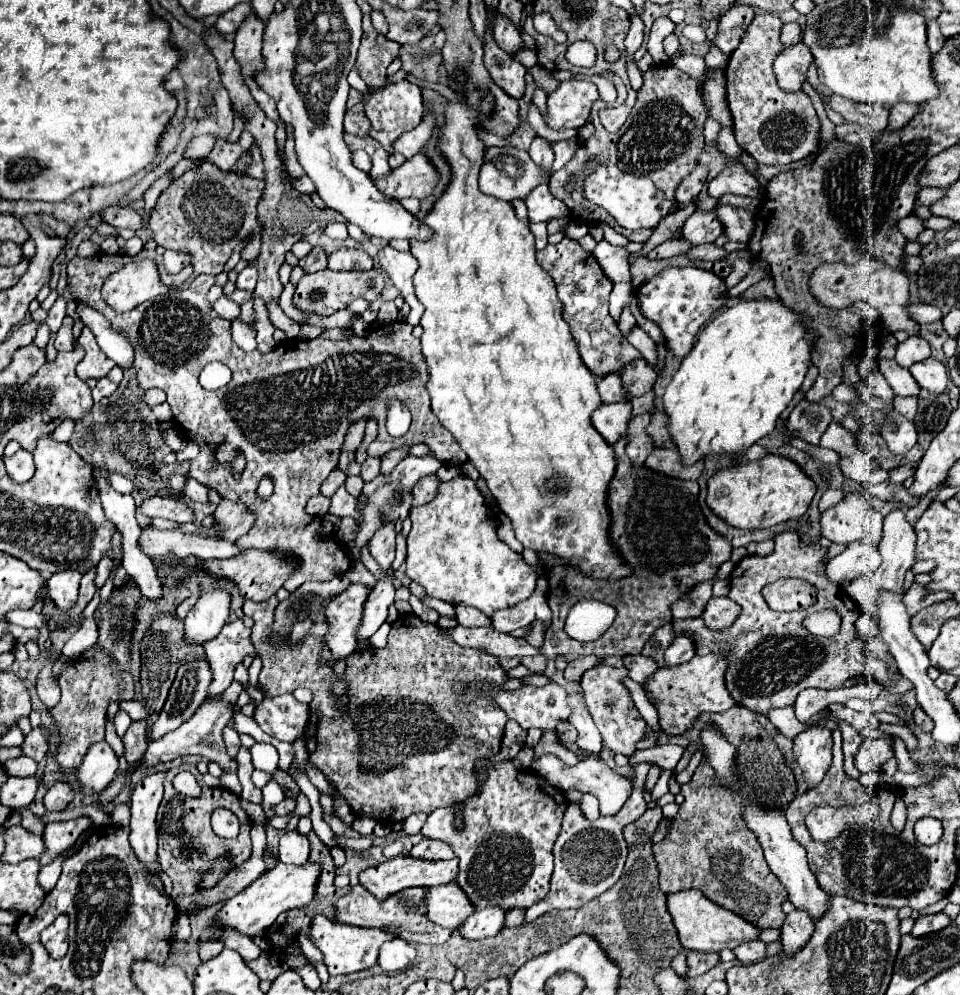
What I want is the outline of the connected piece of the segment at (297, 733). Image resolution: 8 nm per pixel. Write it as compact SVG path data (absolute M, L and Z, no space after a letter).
M291 694L265 698L257 710L255 716L257 724L263 732L271 734L277 740L283 742L295 742L303 736L309 720L309 706L297 702Z

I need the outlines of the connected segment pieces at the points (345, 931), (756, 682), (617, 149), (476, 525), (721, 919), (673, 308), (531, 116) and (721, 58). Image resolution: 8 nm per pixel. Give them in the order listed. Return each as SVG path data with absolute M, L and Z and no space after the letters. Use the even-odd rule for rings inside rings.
M315 916L311 922L311 940L323 952L325 966L329 968L331 976L353 974L375 966L381 944L391 938L397 938L397 936L391 936L391 932L379 932L379 928L355 928L349 924L335 924L325 916Z
M781 532L775 536L775 550L769 554L769 556L745 556L739 564L735 564L735 570L731 572L729 576L729 594L727 598L735 600L739 606L741 606L741 614L737 616L735 624L731 624L731 628L721 628L719 632L707 628L703 624L701 618L687 618L687 620L677 620L673 622L673 632L689 632L697 644L697 654L703 656L703 654L709 654L709 652L719 652L719 650L733 650L733 656L731 656L731 662L729 662L729 668L727 668L727 688L733 696L733 700L749 710L759 710L763 714L767 714L769 710L773 708L783 708L783 706L791 706L797 698L797 694L809 686L813 688L825 688L825 690L831 690L831 688L843 688L843 686L855 686L855 684L861 684L861 682L867 682L867 680L873 680L877 684L883 684L883 686L889 686L889 692L893 694L907 694L915 688L911 688L911 684L907 684L907 680L903 680L903 674L901 672L891 672L887 668L887 662L885 660L879 660L879 658L867 658L865 652L863 652L863 642L865 640L859 640L855 638L857 636L857 630L855 630L855 620L859 618L861 614L861 608L837 586L837 584L831 584L831 580L827 580L827 574L825 574L825 568L827 568L827 548L821 546L819 542L811 542L809 546L803 546L799 536L795 532ZM777 578L803 578L807 582L811 582L813 586L817 586L817 602L809 608L803 608L803 610L797 610L797 612L777 612L777 610L771 610L767 606L767 602L763 600L761 596L761 588L767 584L767 582L773 582ZM839 606L839 616L841 616L841 630L837 636L833 638L821 638L821 636L815 636L811 634L805 626L803 626L803 620L811 614L811 612L821 612L821 610L837 610Z
M659 64L659 66L653 66L651 70L647 70L643 74L643 86L639 90L639 98L627 118L627 122L621 126L619 132L597 132L593 138L585 140L583 146L579 148L579 152L571 158L571 164L565 164L565 168L561 168L559 172L553 174L551 178L551 194L559 200L563 200L571 212L573 212L573 218L589 218L589 220L595 220L595 222L611 222L611 216L599 208L599 206L593 206L589 204L589 200L583 200L583 190L579 190L579 182L577 182L577 188L567 194L565 192L565 180L571 172L579 172L581 166L583 166L583 158L589 158L589 156L599 156L603 164L615 164L619 166L621 170L633 174L633 176L647 176L653 180L653 184L663 190L663 194L675 204L675 188L679 186L679 182L683 180L683 176L687 176L695 166L697 166L697 160L699 160L699 154L703 152L703 146L705 146L705 138L703 138L703 124L707 120L707 108L703 104L703 98L701 98L701 90L697 88L697 82L687 76L683 70L675 68L673 64Z
M461 474L451 482L443 482L437 498L429 504L411 508L409 516L413 520L413 526L407 536L407 576L421 584L429 596L453 606L479 608L485 616L491 618L497 610L515 606L533 594L537 580L533 568L523 560L521 554L513 552L505 542L497 538L497 522L489 514L485 498L471 478Z
M681 890L667 896L667 908L675 920L675 928L679 932L679 940L683 948L701 950L701 952L721 952L723 948L737 948L749 940L757 940L761 928L755 928L751 922L743 922L741 916L719 908L703 892L699 890Z
M665 268L661 274L651 278L637 290L637 300L643 314L649 320L657 322L663 330L667 346L683 358L693 348L693 340L699 334L699 330L709 322L711 314L723 304L719 296L725 294L725 290L727 288L723 280L713 272L701 268Z
M533 102L528 105L527 122L537 135L550 142L572 139L578 133L576 129L562 128L561 130L553 130L549 128L540 115L538 107Z
M712 42L708 56L705 56L705 64L707 68L721 68L723 69L728 62L729 56L723 54Z

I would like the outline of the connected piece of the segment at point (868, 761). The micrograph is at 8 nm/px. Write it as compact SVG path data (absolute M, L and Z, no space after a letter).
M881 736L877 740L865 740L855 756L855 764L861 772L879 772L881 766L895 756L895 736Z

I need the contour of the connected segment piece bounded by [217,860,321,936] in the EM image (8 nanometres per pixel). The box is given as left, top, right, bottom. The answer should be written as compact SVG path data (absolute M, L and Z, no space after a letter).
M307 860L303 866L295 864L283 864L279 862L273 870L263 872L251 886L247 886L243 892L233 896L225 902L221 912L217 914L217 922L223 926L233 926L245 936L259 936L263 934L281 912L295 910L307 906L315 896L315 884L319 880L321 864Z

